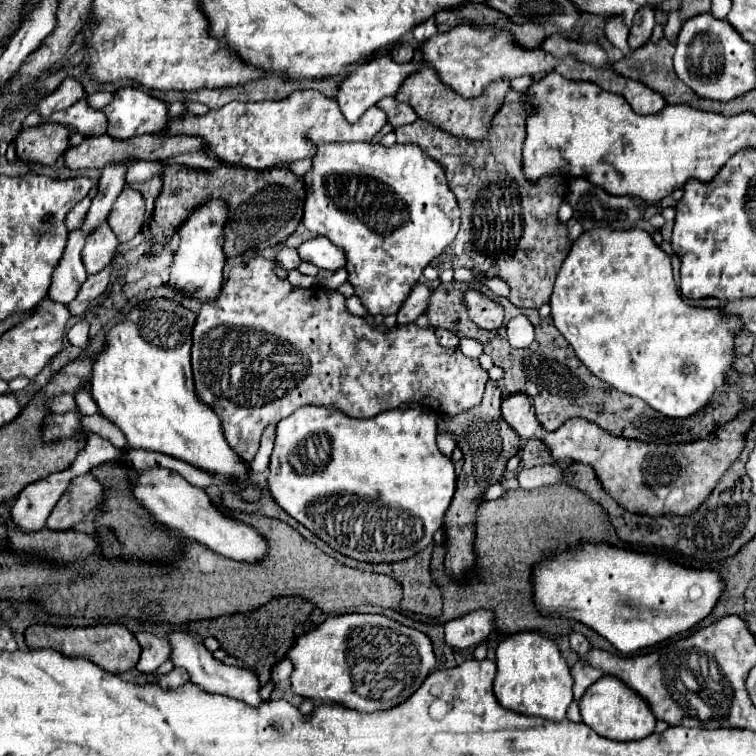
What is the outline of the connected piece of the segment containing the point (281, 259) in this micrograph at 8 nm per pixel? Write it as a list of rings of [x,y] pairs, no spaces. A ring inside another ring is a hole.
[[[282,247],[278,251],[278,255],[274,257],[274,261],[278,263],[278,267],[282,267],[284,271],[290,271],[290,269],[296,269],[300,265],[300,257],[296,257],[296,249],[292,247]]]

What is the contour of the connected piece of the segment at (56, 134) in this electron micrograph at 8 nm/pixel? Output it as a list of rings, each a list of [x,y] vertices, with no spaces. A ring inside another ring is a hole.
[[[58,123],[26,127],[14,139],[16,155],[26,163],[40,163],[52,167],[70,145],[68,137],[70,129]]]

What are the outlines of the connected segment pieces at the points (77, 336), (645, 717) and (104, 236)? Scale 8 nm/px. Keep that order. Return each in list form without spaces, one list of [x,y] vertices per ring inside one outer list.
[[[84,319],[84,321],[78,321],[74,323],[70,329],[68,329],[68,341],[70,345],[76,345],[76,347],[84,347],[88,343],[88,327],[90,323]]]
[[[608,675],[586,689],[584,697],[580,699],[580,715],[590,729],[614,741],[644,739],[654,731],[656,725],[656,719],[652,713],[648,713],[648,705],[644,705],[644,701],[640,701],[640,697],[636,697],[636,693],[632,693],[632,689],[628,689],[622,681],[616,681],[616,677]]]
[[[102,221],[96,229],[92,229],[82,251],[86,273],[94,275],[94,273],[100,273],[106,265],[110,265],[110,261],[114,259],[116,245],[118,245],[118,239],[112,233],[108,221]]]

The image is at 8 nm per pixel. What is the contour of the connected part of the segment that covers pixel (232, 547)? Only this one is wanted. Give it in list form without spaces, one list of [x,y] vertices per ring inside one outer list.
[[[150,469],[142,471],[134,481],[134,497],[144,503],[144,507],[156,517],[158,523],[180,533],[180,537],[192,539],[208,549],[230,557],[240,563],[256,563],[268,555],[268,539],[252,525],[234,521],[226,517],[200,487],[190,485],[178,473],[168,469]]]

